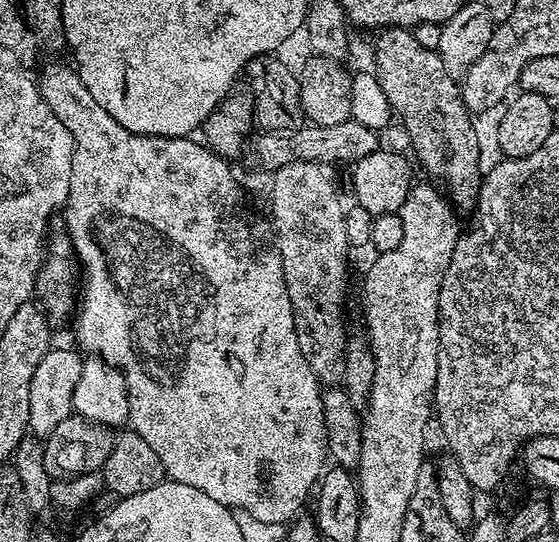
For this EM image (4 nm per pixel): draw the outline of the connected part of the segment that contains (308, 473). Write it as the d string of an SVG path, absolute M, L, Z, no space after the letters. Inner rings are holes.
M68 61L65 62L47 63L41 70L41 78L36 79L36 84L51 112L59 116L63 128L67 128L67 132L71 132L73 137L71 188L63 207L64 229L73 246L76 261L81 263L93 258L93 283L85 294L85 306L89 309L89 314L85 310L76 311L76 345L82 351L89 350L85 352L90 355L113 363L125 375L125 383L129 389L128 425L139 436L143 436L147 444L151 444L155 456L159 456L159 461L163 463L168 481L199 488L199 492L207 492L207 496L211 496L211 500L219 500L219 504L251 512L255 520L263 520L272 515L272 510L289 514L308 498L310 501L311 491L319 474L317 465L320 464L321 457L325 458L327 454L321 400L323 386L318 382L315 372L311 372L307 360L303 360L303 352L299 352L299 340L297 333L293 331L295 316L291 308L291 296L287 296L287 284L283 280L283 260L279 256L270 219L260 218L255 211L249 210L236 176L229 171L230 163L220 154L214 153L208 145L200 141L193 142L192 137L147 136L123 128L123 124L119 124L119 120L115 120L111 112L107 112L107 108L103 108L99 100L91 96L91 92L87 92L87 84L83 84L76 69ZM273 470L277 470L278 476L285 482L273 482Z

